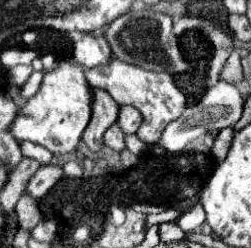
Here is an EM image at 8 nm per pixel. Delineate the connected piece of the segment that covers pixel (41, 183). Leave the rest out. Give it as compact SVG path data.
M41 166L35 176L27 182L25 186L25 192L27 196L31 196L35 202L39 202L55 184L57 180L63 178L63 170L61 168L55 168L55 166Z

